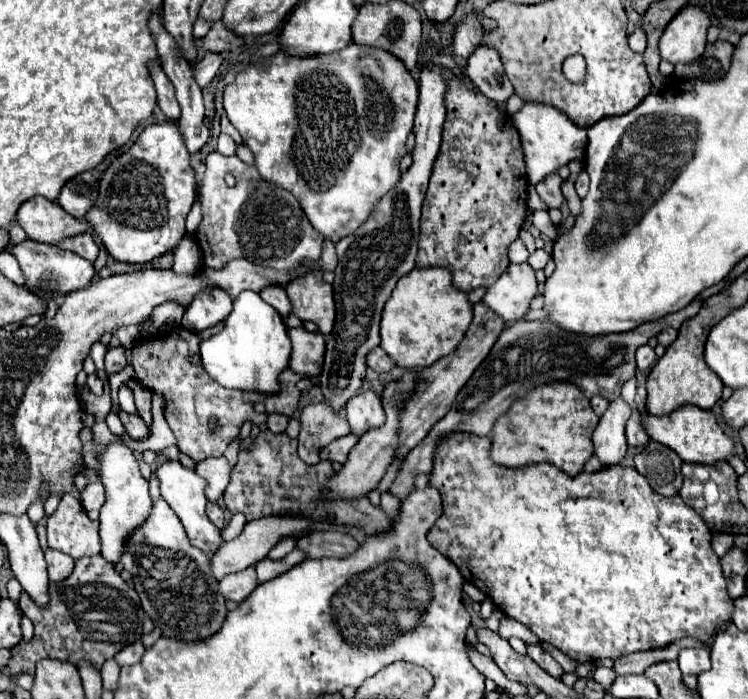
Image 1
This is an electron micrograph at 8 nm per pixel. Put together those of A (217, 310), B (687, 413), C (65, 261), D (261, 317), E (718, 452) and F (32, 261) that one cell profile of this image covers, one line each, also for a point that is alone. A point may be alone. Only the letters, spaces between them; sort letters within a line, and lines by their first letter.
A
B E
C F
D

